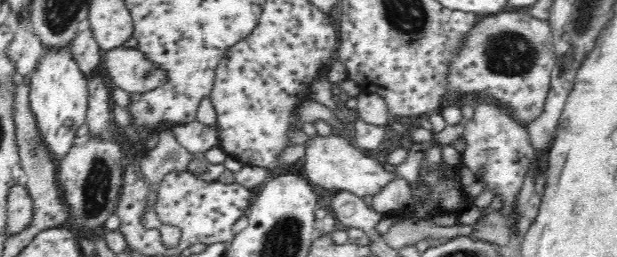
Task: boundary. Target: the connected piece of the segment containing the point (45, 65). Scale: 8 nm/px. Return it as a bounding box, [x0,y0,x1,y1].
[29,46,89,162]

